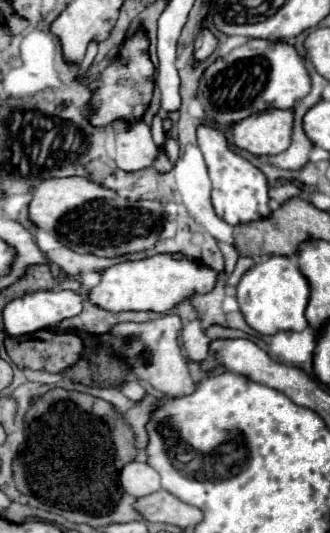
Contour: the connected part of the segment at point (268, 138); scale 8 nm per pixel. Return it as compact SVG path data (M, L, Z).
M264 110L232 126L232 140L254 156L280 154L290 146L292 110Z

